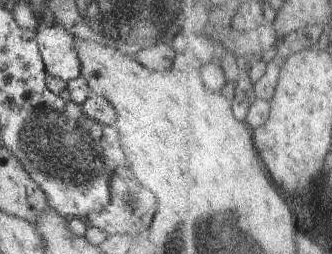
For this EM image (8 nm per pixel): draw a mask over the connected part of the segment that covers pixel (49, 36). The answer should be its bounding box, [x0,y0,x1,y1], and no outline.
[36,21,81,82]

